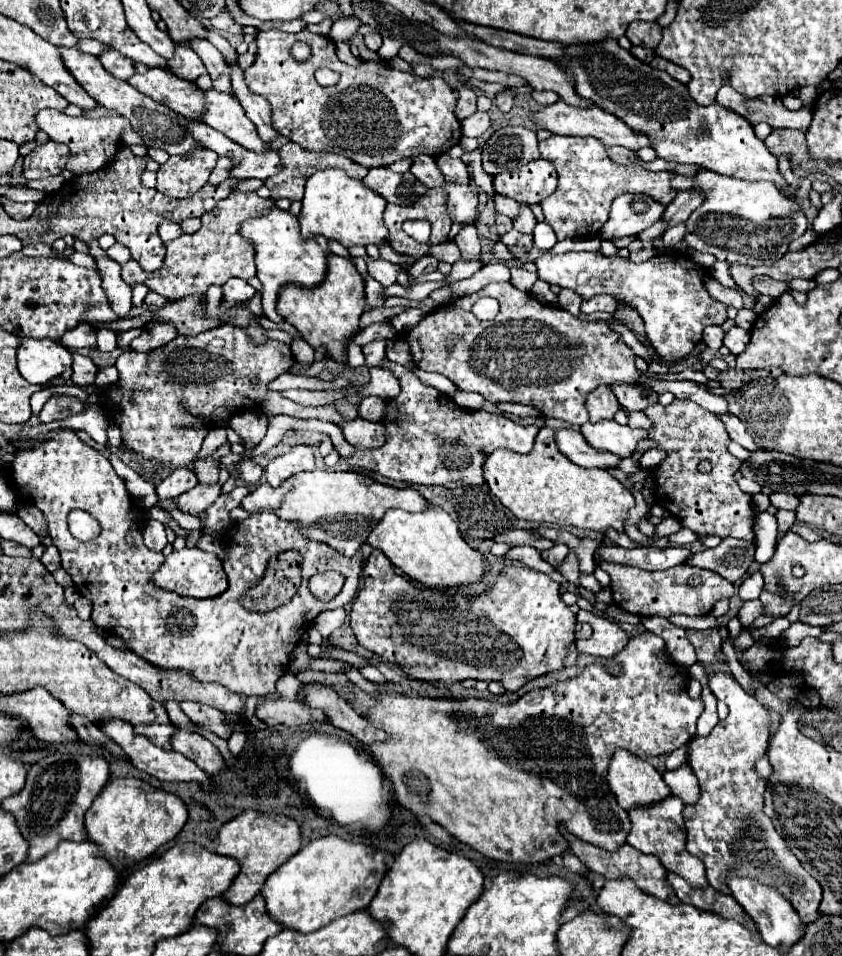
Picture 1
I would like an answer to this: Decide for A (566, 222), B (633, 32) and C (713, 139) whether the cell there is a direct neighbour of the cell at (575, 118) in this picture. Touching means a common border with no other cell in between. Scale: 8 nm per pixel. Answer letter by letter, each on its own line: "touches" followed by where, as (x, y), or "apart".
A: touches (581, 136)
B: apart
C: touches (625, 122)

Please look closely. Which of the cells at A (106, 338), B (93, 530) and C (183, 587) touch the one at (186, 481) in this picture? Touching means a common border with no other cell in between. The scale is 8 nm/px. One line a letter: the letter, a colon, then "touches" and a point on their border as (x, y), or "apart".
A: apart
B: apart
C: apart

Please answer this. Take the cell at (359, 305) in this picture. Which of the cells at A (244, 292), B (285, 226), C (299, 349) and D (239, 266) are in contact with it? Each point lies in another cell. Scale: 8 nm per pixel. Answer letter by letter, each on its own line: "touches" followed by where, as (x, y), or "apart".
A: apart
B: touches (300, 287)
C: touches (308, 343)
D: apart

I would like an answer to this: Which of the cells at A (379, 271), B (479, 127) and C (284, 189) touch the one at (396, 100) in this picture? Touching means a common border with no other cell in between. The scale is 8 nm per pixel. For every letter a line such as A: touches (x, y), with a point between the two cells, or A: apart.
A: apart
B: touches (460, 129)
C: touches (330, 152)

